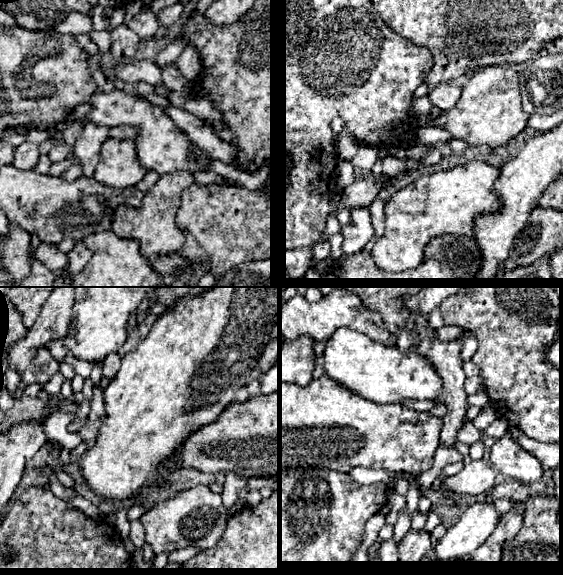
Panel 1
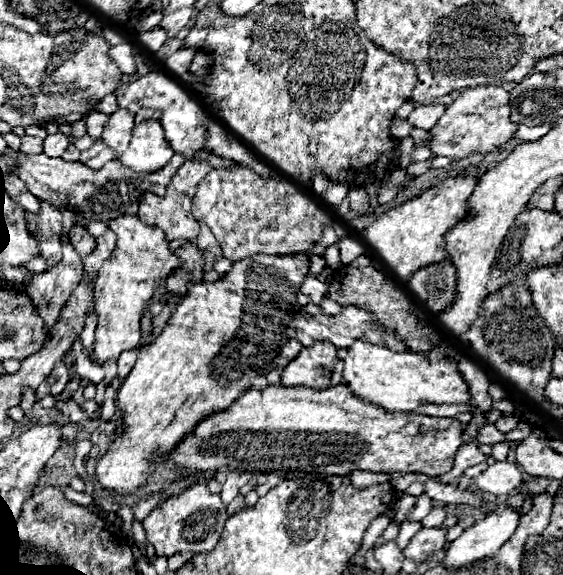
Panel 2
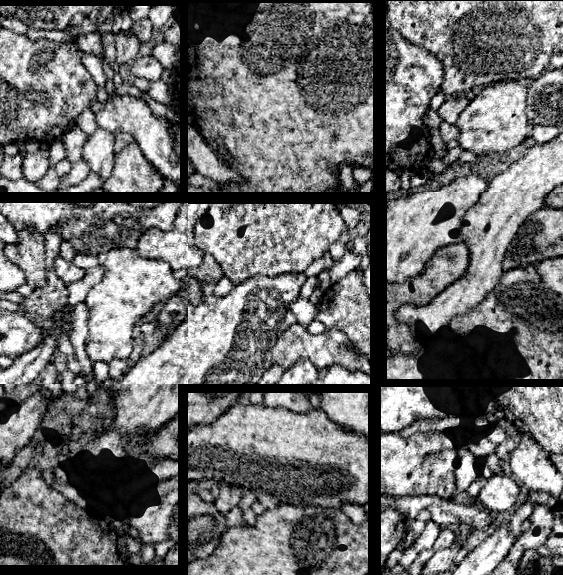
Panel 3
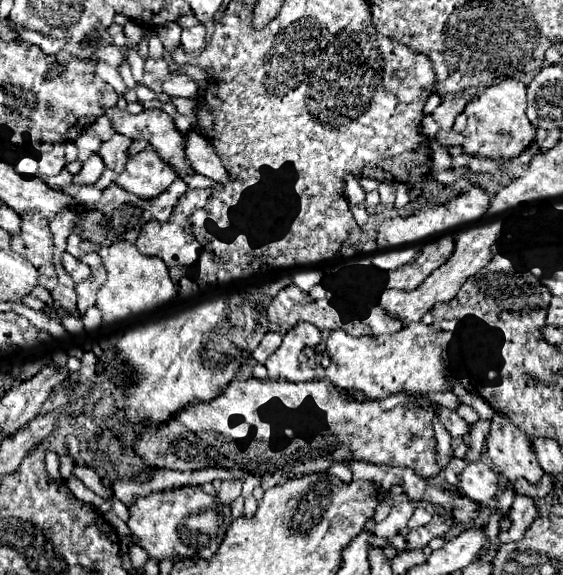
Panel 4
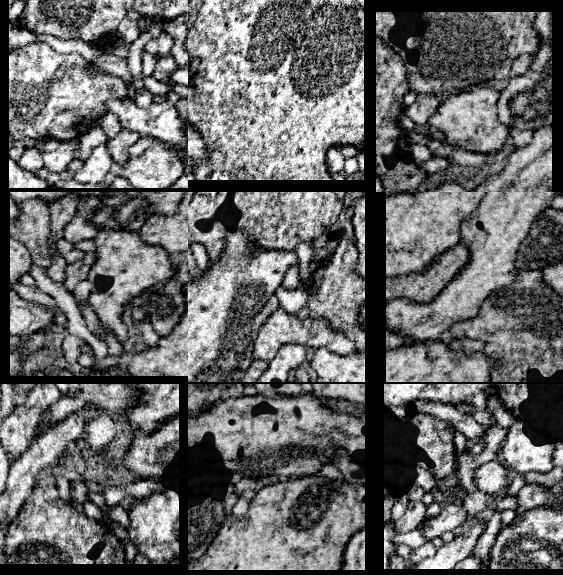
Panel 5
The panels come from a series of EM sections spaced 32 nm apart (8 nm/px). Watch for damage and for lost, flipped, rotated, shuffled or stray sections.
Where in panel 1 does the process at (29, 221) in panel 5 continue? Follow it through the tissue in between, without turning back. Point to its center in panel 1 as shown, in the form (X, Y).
(15, 249)

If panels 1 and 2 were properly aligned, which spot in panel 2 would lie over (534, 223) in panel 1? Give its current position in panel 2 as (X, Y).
(517, 229)

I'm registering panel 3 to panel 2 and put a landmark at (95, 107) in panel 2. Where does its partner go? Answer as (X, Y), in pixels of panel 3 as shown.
(75, 123)

